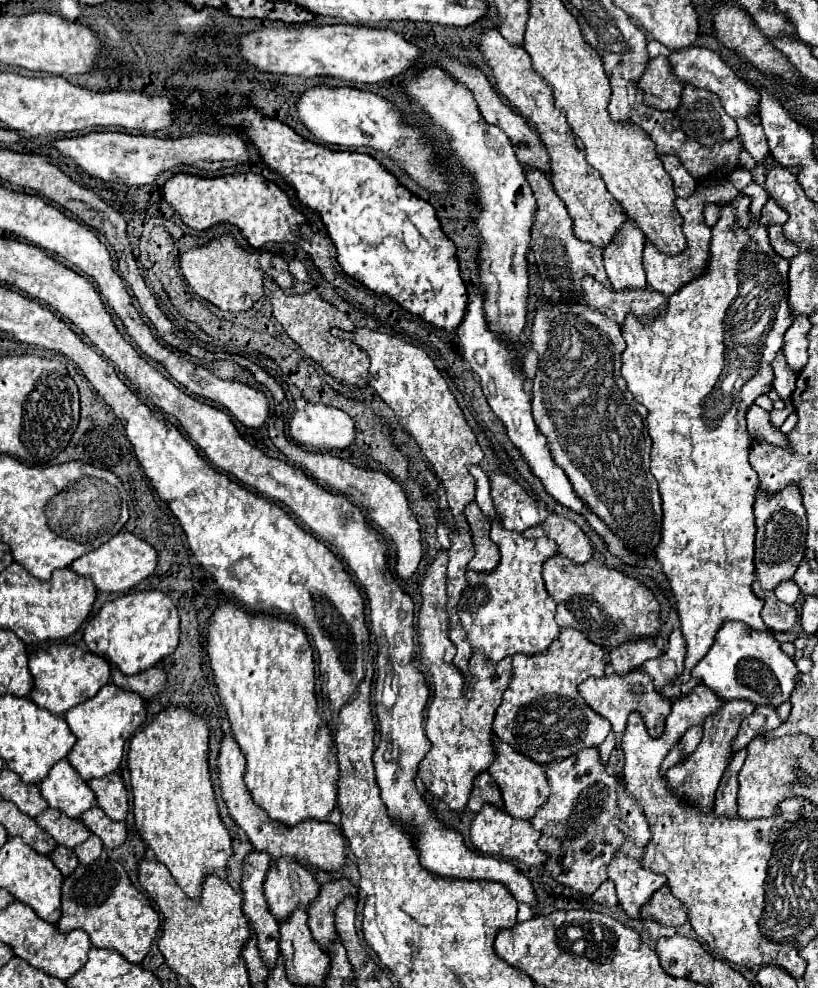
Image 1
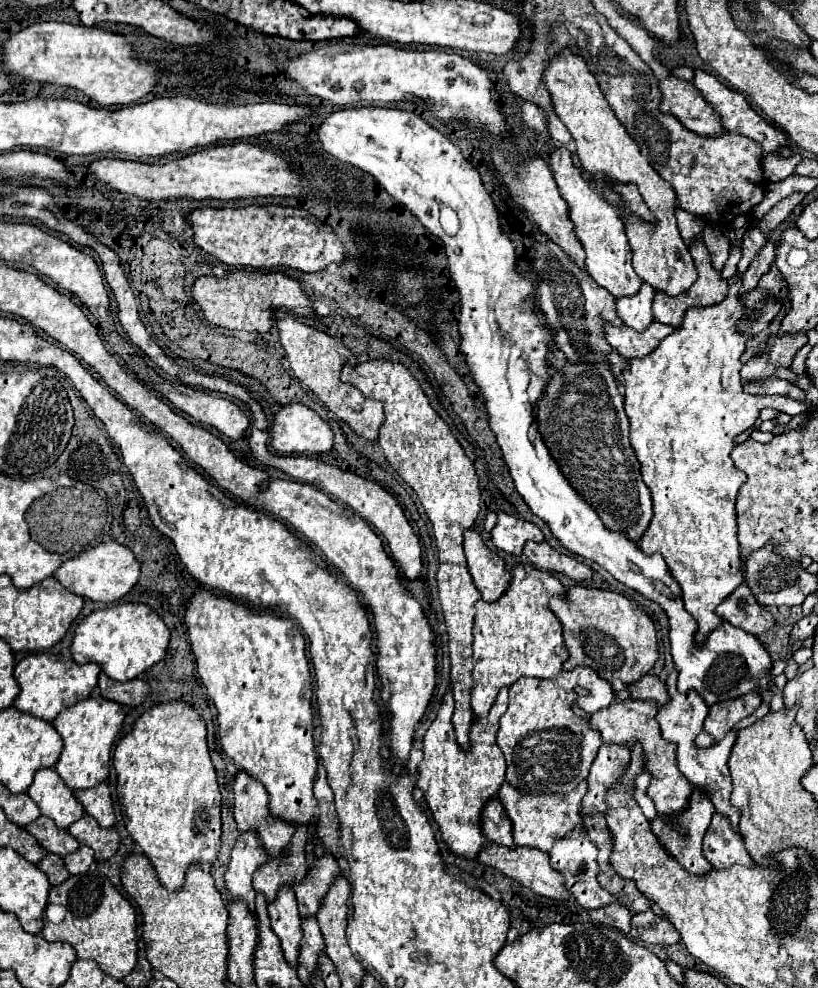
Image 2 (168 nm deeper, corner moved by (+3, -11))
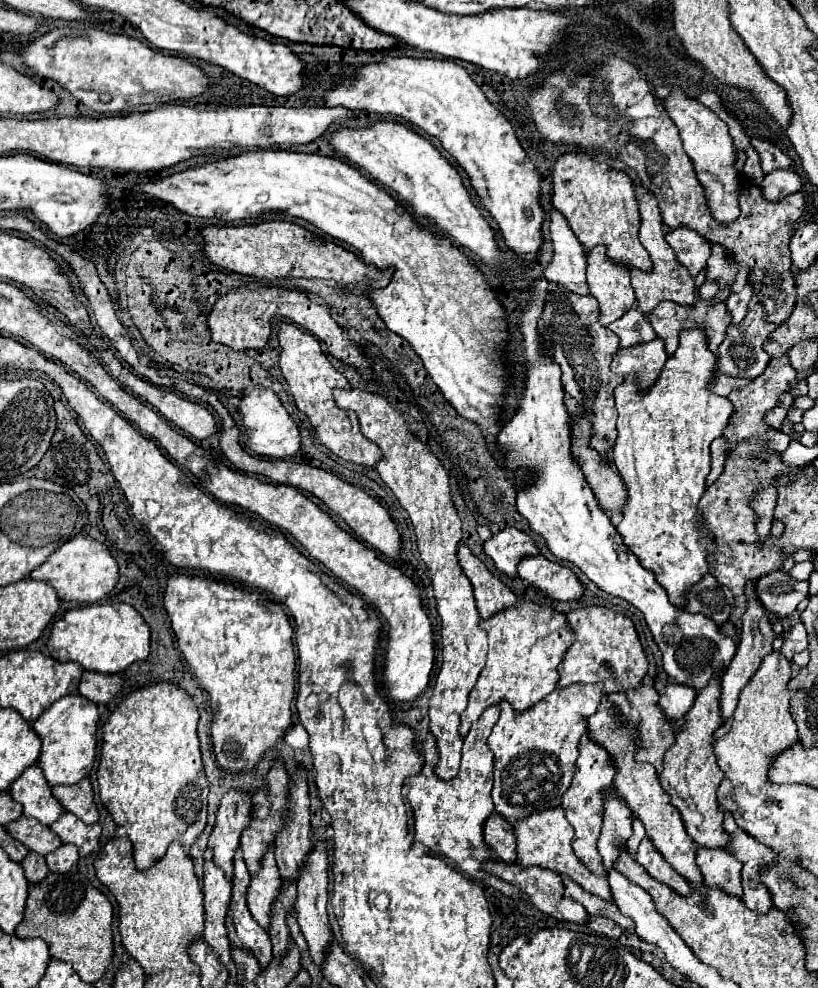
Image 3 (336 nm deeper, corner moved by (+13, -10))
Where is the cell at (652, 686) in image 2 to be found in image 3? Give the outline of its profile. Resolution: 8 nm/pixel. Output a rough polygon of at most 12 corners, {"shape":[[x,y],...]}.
{"shape":[[640,684],[606,696],[638,728],[638,762],[662,772],[674,744],[658,692]]}

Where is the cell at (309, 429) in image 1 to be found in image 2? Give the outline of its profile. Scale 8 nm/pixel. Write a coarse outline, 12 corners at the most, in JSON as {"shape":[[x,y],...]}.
{"shape":[[302,403],[282,405],[270,435],[278,455],[326,453],[330,425]]}

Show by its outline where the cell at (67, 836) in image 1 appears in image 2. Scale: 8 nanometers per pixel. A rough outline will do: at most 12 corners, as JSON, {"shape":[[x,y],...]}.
{"shape":[[44,815],[24,827],[50,853],[60,857],[80,843]]}

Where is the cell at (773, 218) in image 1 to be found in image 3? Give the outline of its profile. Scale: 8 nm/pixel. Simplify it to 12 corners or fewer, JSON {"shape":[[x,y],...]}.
{"shape":[[746,282],[742,292],[726,300],[732,324],[746,316],[752,284]]}

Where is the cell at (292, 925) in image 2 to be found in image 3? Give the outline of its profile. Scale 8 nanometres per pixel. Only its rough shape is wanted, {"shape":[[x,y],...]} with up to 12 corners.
{"shape":[[270,850],[252,876],[248,908],[270,932],[272,904],[282,882]]}

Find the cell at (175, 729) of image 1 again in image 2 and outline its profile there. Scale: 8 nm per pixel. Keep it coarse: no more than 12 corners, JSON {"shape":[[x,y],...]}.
{"shape":[[148,709],[118,741],[128,833],[162,885],[220,851],[204,719]]}

